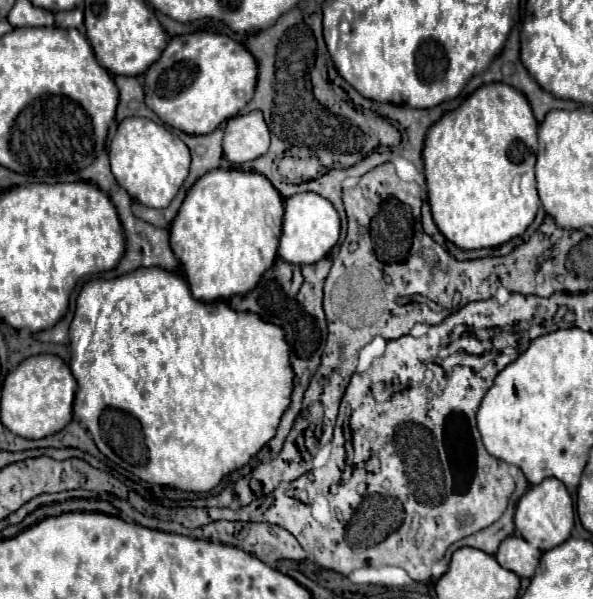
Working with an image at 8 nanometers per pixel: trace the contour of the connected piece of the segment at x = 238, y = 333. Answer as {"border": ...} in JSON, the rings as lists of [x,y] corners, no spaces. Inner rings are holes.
{"border":[[[140,267],[130,271],[128,275],[116,279],[92,279],[84,283],[76,297],[76,313],[70,325],[70,369],[78,381],[78,393],[74,397],[74,415],[88,429],[96,447],[116,465],[134,473],[146,483],[166,485],[180,491],[210,491],[214,489],[224,475],[238,471],[244,467],[258,451],[276,435],[276,427],[280,425],[280,415],[284,415],[284,407],[288,407],[288,399],[292,399],[292,363],[284,327],[276,323],[268,323],[260,319],[260,315],[252,315],[250,311],[232,311],[226,301],[200,301],[188,299],[190,287],[184,277],[164,271],[160,267]]]}

